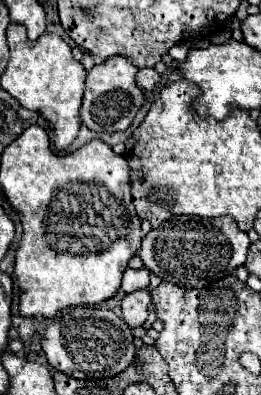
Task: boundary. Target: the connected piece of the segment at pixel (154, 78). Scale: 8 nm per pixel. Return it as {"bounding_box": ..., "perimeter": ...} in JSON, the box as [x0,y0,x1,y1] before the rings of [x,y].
{"bounding_box":[136,68,160,94],"perimeter":[[[142,68],[136,74],[136,84],[140,86],[140,90],[144,90],[148,94],[150,90],[154,90],[160,84],[160,74],[154,68]]]}

